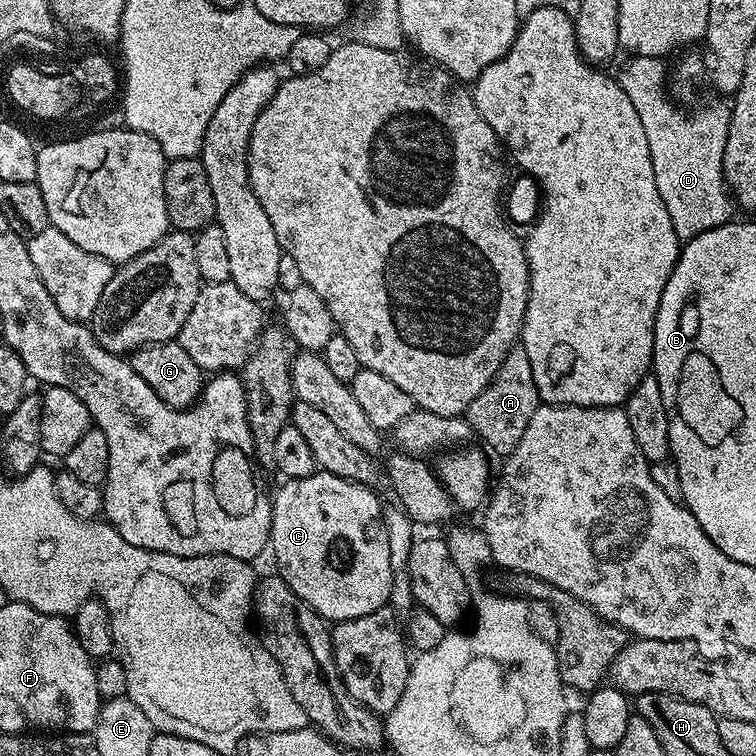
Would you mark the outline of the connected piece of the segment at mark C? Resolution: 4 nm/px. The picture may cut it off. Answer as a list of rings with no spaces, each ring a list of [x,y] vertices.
[[[317,470],[297,480],[285,479],[272,502],[272,535],[270,552],[276,555],[278,575],[305,600],[325,621],[339,622],[362,618],[385,607],[392,598],[390,542],[386,542],[386,526],[382,503],[367,483],[356,483],[344,477]]]

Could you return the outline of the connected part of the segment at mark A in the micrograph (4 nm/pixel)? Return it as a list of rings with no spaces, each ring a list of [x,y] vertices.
[[[513,346],[506,354],[496,376],[486,386],[486,390],[482,390],[482,394],[478,394],[474,402],[470,402],[463,418],[467,420],[475,439],[485,440],[488,443],[486,448],[489,453],[497,452],[500,458],[506,458],[518,446],[518,438],[522,438],[526,425],[530,422],[530,418],[534,418],[541,403],[538,390],[534,386],[530,358],[526,358],[523,346]]]

